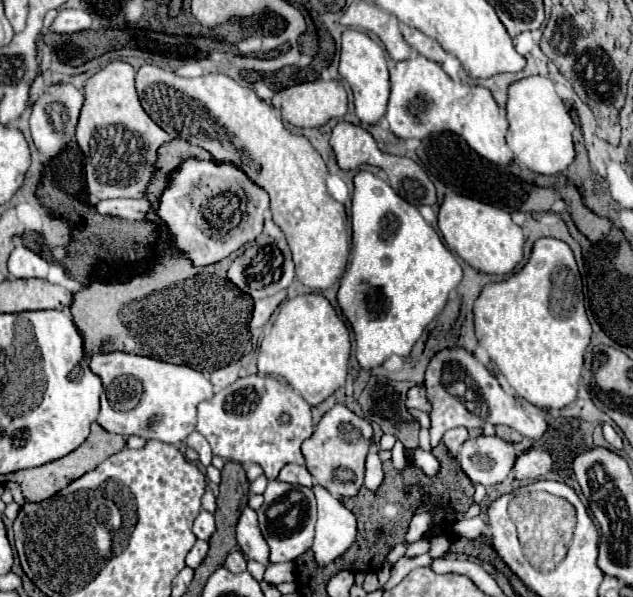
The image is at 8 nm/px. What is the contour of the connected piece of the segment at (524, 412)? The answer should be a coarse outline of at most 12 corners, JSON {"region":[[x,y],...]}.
{"region":[[464,347],[434,353],[422,389],[432,447],[450,427],[540,439],[544,415]]}

